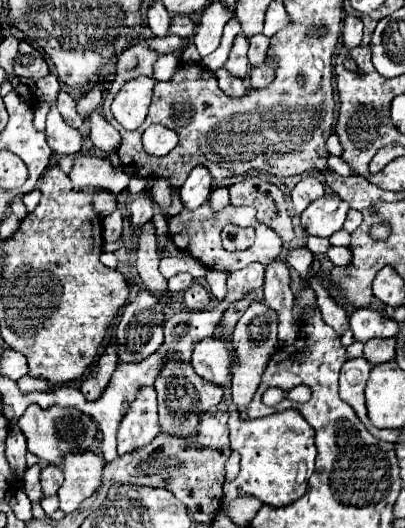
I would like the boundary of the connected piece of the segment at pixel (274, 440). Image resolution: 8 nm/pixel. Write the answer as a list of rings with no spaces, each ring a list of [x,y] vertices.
[[[232,409],[230,421],[230,449],[240,453],[240,475],[236,477],[238,489],[242,493],[260,499],[270,507],[286,507],[298,501],[306,493],[306,483],[296,483],[296,471],[300,461],[312,461],[316,457],[314,429],[302,419],[296,409],[286,409],[282,413],[272,413],[268,417],[242,421],[238,411]]]

